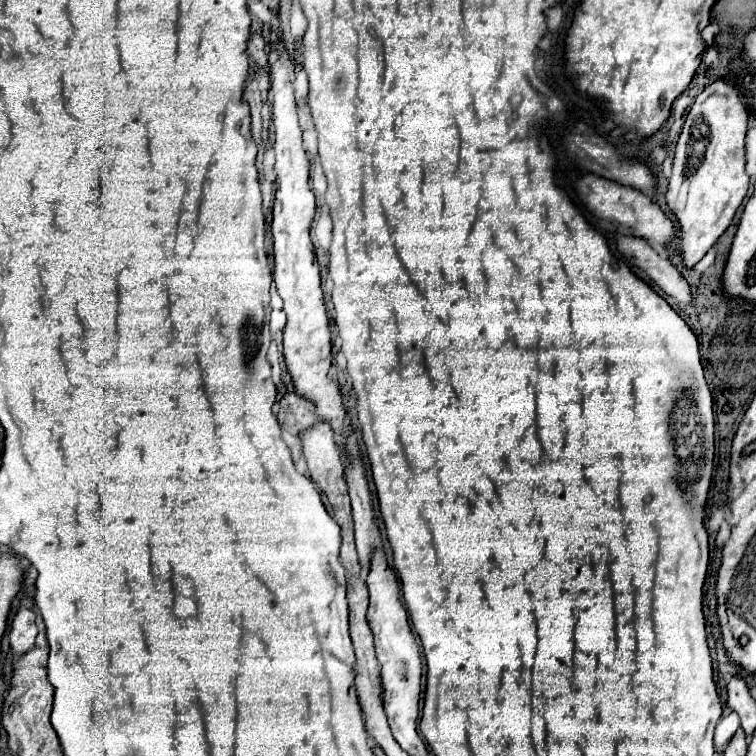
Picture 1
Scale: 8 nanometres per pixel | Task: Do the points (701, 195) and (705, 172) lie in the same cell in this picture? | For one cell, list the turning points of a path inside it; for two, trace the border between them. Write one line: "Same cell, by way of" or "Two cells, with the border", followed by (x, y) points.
Same cell, by way of (698, 184)

